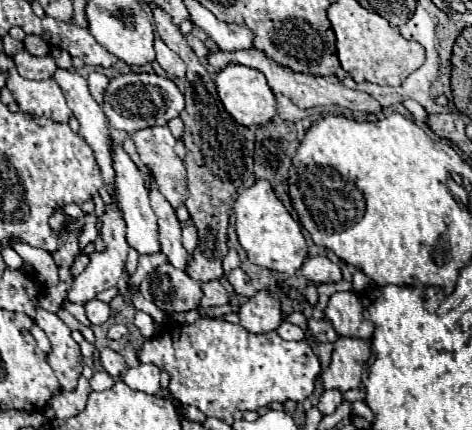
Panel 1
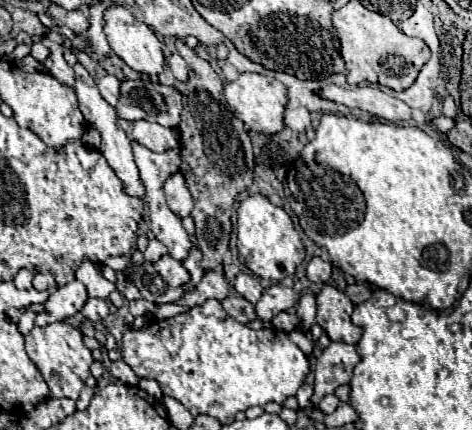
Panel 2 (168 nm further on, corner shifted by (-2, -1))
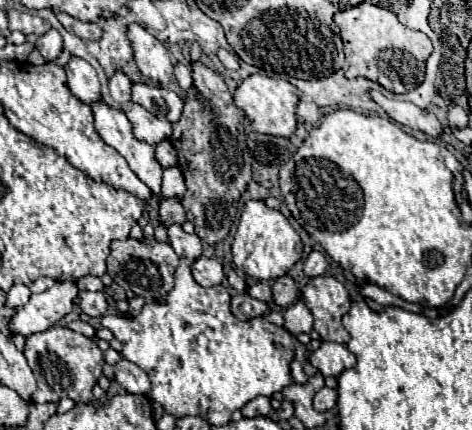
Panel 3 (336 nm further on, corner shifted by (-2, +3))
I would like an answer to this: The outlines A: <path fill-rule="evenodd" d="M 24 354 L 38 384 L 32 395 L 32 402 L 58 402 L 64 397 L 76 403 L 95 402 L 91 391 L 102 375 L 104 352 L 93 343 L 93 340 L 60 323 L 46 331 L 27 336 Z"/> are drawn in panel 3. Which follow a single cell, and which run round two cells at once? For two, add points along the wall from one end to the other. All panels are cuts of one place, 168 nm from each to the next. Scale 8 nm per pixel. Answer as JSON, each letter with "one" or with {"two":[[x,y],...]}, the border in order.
{"A":"one"}

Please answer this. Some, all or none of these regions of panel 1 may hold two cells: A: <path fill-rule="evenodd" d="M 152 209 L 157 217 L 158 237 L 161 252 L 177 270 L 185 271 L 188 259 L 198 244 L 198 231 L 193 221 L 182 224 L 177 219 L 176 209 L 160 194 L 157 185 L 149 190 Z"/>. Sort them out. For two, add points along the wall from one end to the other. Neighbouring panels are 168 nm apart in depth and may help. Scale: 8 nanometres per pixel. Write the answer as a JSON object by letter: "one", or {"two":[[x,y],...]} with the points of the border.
{"A":{"two":[[182,224],[181,243],[189,257]]}}

